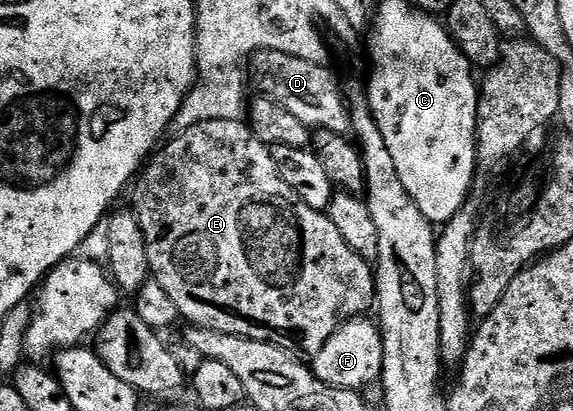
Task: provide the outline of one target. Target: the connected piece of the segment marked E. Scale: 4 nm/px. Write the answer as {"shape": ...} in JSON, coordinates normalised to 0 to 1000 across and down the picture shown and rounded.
{"shape":[[[353,290],[328,304],[332,309],[318,328],[305,331],[295,350],[290,345],[251,399],[237,438],[239,457],[237,445],[230,457],[234,465],[229,504],[239,516],[239,535],[257,586],[257,625],[265,676],[277,693],[284,693],[291,723],[305,732],[309,764],[318,779],[325,776],[325,788],[375,800],[382,810],[415,815],[426,825],[459,830],[506,859],[534,864],[532,869],[555,864],[597,786],[635,769],[637,754],[653,745],[658,725],[658,681],[646,633],[627,625],[627,616],[620,616],[620,606],[613,606],[606,586],[599,586],[592,557],[585,557],[569,516],[543,509],[543,499],[536,499],[536,489],[529,489],[522,470],[515,470],[508,450],[494,440],[483,397],[476,389],[475,365],[450,343],[433,297],[419,290]]]}

